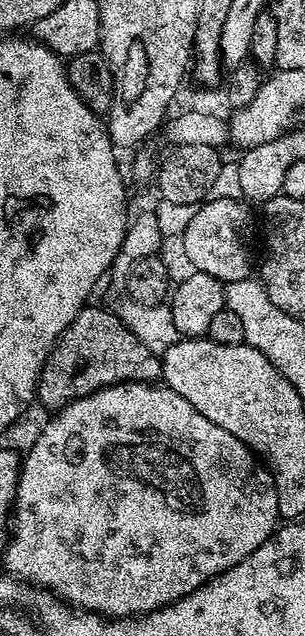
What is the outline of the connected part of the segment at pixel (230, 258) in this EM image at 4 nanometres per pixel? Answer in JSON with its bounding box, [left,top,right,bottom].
[183,198,253,284]

